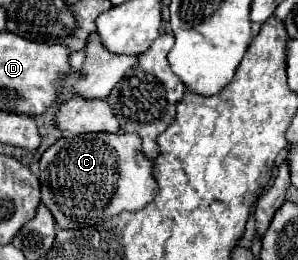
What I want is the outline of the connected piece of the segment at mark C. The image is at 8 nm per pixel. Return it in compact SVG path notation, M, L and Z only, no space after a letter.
M98 132L58 138L40 156L42 202L52 212L58 228L86 228L116 214L144 208L158 184L154 182L154 160L142 154L142 138L126 132Z

